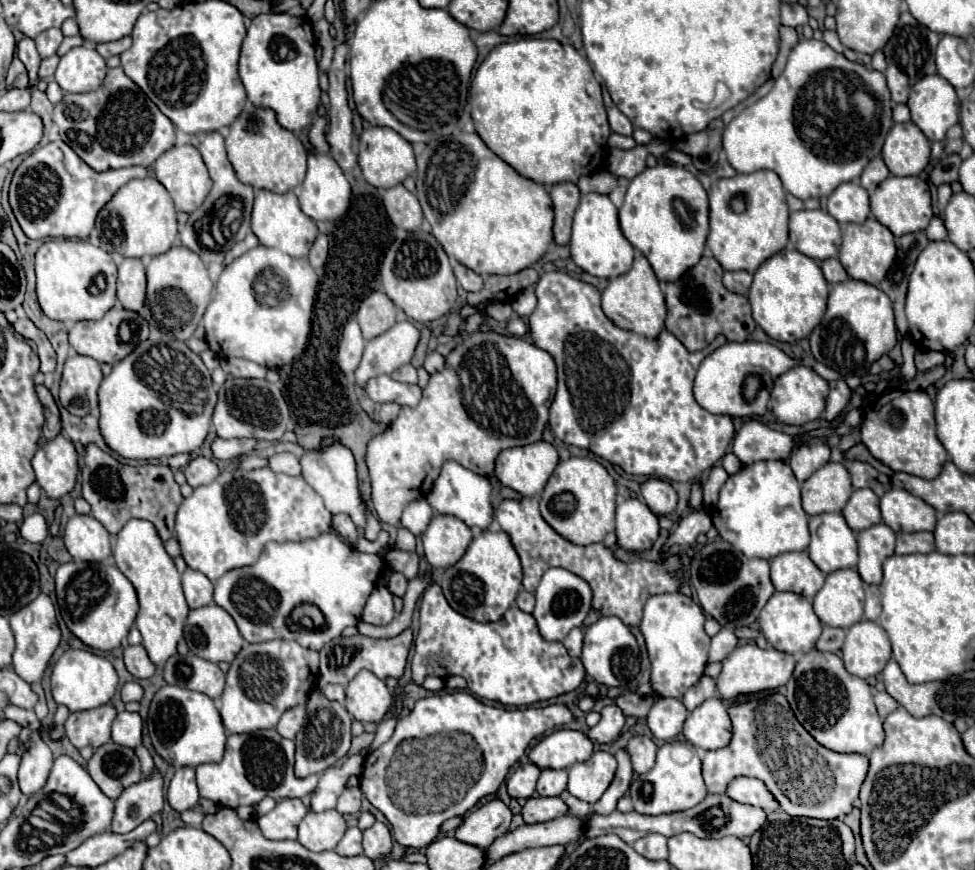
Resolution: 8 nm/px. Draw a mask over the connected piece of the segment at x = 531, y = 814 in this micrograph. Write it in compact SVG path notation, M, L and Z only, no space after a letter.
M530 797L522 805L522 817L524 817L524 823L528 825L544 823L566 813L568 813L568 807L560 797L536 797L536 799Z

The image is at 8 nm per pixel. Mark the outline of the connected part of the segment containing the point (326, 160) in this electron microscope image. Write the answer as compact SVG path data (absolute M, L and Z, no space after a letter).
M326 153L308 155L308 173L300 187L300 209L314 221L334 221L342 217L350 205L350 183L338 163Z

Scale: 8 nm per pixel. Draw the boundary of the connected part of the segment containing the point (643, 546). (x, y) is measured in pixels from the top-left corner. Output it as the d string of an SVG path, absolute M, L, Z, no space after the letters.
M630 497L616 507L616 535L620 547L628 551L646 551L654 545L658 533L658 517L644 501Z

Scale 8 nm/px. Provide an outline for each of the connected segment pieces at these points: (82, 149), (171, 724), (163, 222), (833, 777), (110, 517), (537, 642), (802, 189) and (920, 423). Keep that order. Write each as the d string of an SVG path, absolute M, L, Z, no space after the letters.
M122 67L110 69L104 79L104 85L98 91L78 95L66 93L62 101L54 105L54 123L60 129L62 141L70 145L78 153L78 157L88 163L94 171L112 171L130 165L150 167L164 151L168 151L176 143L174 123L142 93L142 89L130 77L126 77Z
M164 685L150 703L146 723L154 749L174 767L198 767L202 763L218 763L224 755L226 729L214 701L204 693L176 685Z
M154 177L132 179L112 197L108 205L100 211L100 219L96 219L96 229L100 233L102 247L106 251L116 251L118 237L118 253L122 257L144 257L144 255L162 255L174 243L178 233L176 225L176 207L172 199L168 199L168 191L156 183Z
M772 693L764 699L752 699L746 703L734 703L728 707L732 719L732 741L724 749L704 751L702 755L702 775L708 787L708 793L724 793L728 783L738 777L758 777L766 787L776 795L780 809L796 817L814 817L814 819L836 819L852 811L852 801L858 797L860 785L868 771L868 757L860 753L836 753L822 747L794 717L786 697L782 693Z
M86 445L86 457L82 467L82 497L92 505L92 515L116 535L128 519L140 517L156 525L162 541L168 541L174 533L174 517L184 501L174 473L168 465L122 465L110 453L98 445Z
M432 583L422 595L422 605L420 605L420 629L414 639L414 655L412 655L412 679L414 683L422 685L426 675L436 675L440 679L446 679L448 675L460 675L466 679L468 689L490 701L498 701L502 705L512 705L512 707L528 707L536 701L552 699L558 697L566 691L578 689L580 683L586 677L584 665L578 657L570 657L566 647L562 643L548 643L542 639L536 619L530 613L524 613L518 609L518 605L512 605L500 621L490 621L490 623L478 623L470 617L460 615L454 611L440 585Z
M802 39L790 51L788 63L772 91L728 123L724 129L724 153L738 173L754 173L760 169L776 171L784 189L798 199L828 197L840 183L860 177L870 159L880 155L884 137L892 125L892 101L884 73L848 61L824 41Z
M888 391L866 411L860 433L868 451L892 471L908 471L922 479L934 479L948 461L944 445L936 437L934 403L926 391Z

